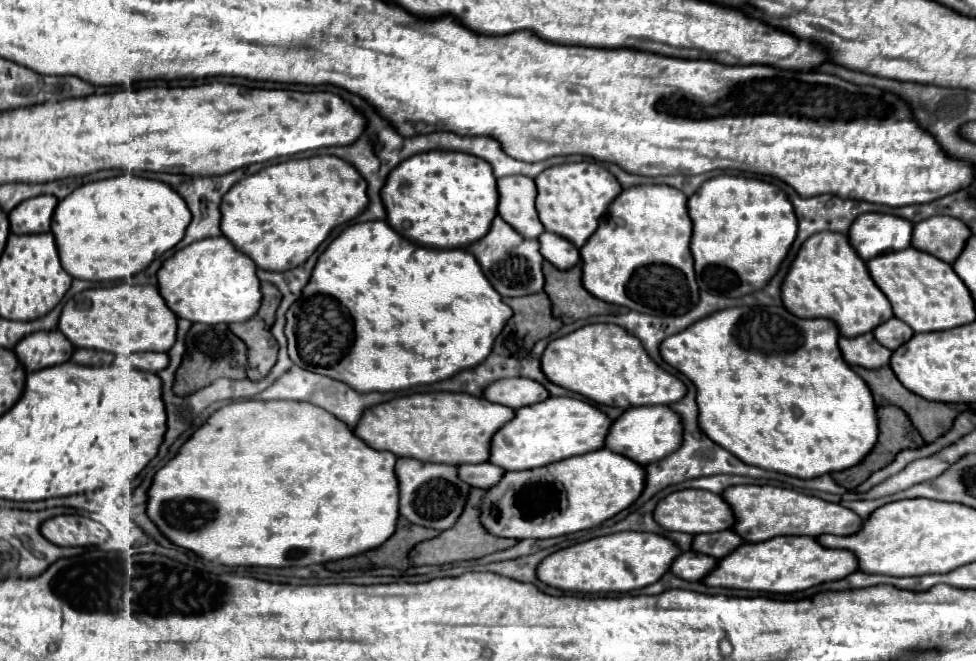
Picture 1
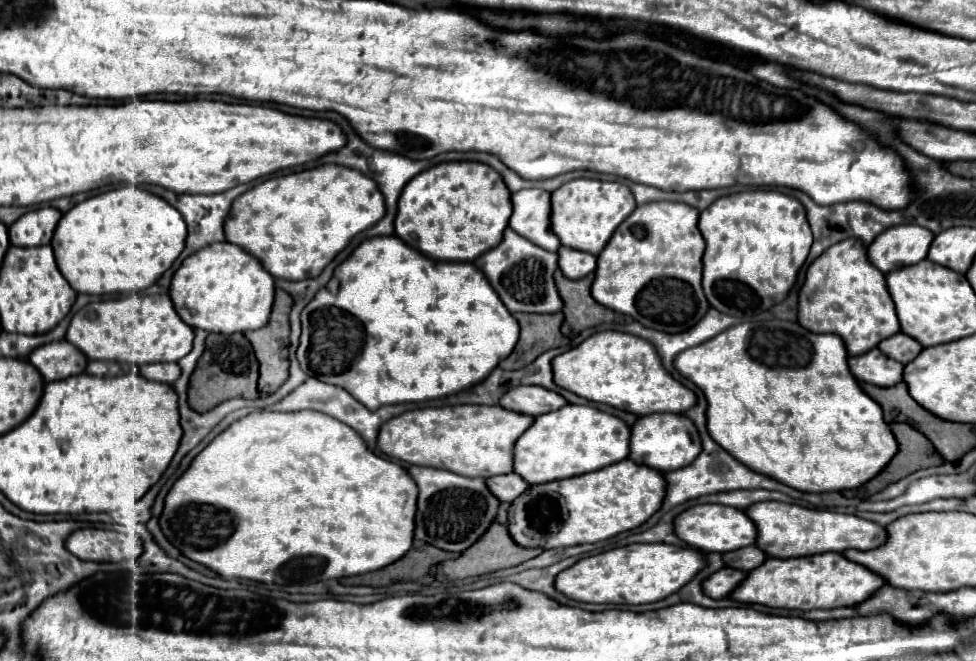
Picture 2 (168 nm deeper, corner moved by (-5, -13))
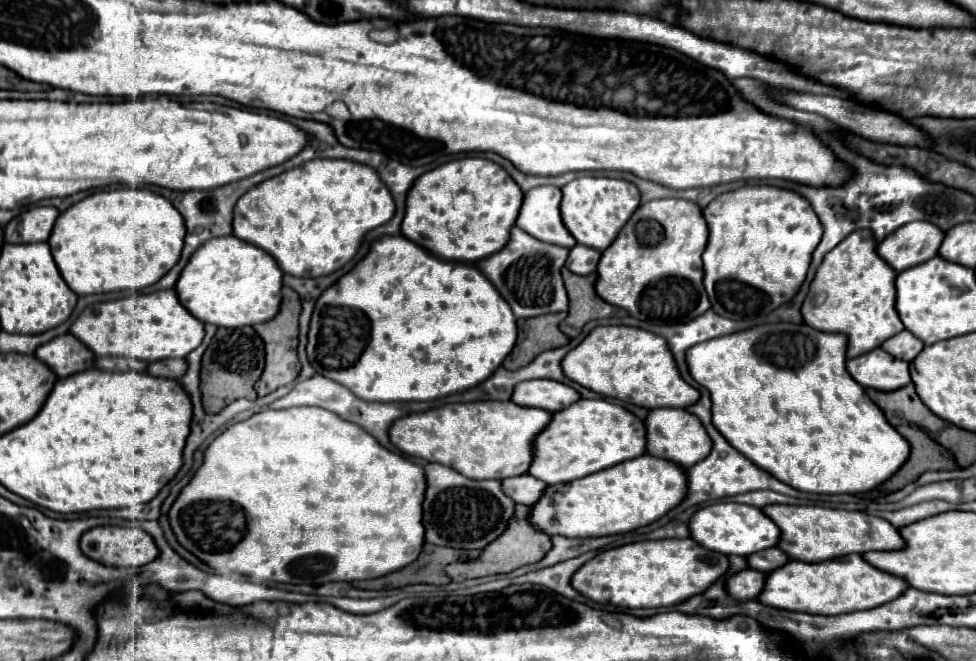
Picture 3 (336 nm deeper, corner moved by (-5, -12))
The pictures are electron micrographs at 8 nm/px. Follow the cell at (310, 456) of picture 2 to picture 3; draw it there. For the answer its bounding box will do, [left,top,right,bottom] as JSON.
[168,406,426,586]

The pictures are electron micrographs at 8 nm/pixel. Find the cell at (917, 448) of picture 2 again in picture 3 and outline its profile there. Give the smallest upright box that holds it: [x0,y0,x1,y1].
[880,424,956,492]

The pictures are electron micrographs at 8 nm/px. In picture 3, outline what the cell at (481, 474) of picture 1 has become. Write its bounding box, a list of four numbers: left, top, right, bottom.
[502,474,546,506]

